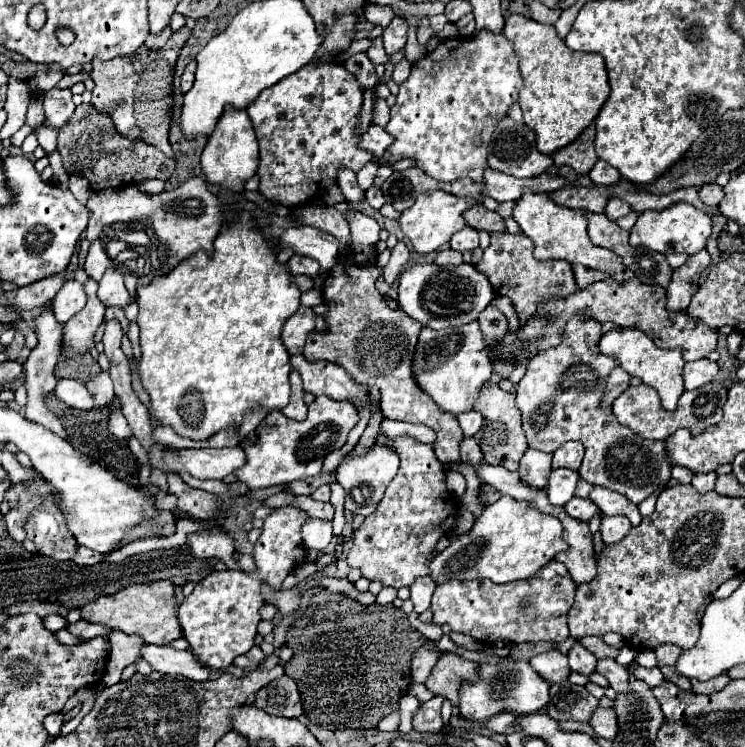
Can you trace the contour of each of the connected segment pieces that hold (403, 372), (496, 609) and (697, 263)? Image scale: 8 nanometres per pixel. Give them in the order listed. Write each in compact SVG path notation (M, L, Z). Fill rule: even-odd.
M305 203L295 209L295 219L301 225L317 227L321 231L331 233L339 241L339 257L331 271L327 273L323 281L323 305L327 307L327 313L323 315L327 329L311 333L305 341L303 355L311 361L325 359L331 363L341 365L359 385L377 387L381 397L379 405L383 411L383 417L409 421L409 423L423 423L431 427L437 433L435 441L435 455L441 463L459 461L459 441L463 437L463 431L451 413L443 413L439 405L415 385L413 375L413 353L419 339L419 333L423 325L419 321L411 319L403 309L389 309L379 291L375 289L375 281L381 275L381 267L377 261L369 261L365 265L357 263L353 259L355 249L351 243L351 231L343 215L331 207L331 205L317 205L317 203Z
M549 561L537 575L515 583L497 585L487 579L477 581L449 581L435 589L431 611L433 623L447 627L453 633L463 633L475 641L491 647L497 641L503 643L561 643L569 637L567 613L575 597L575 581L567 573L567 567L559 561ZM553 569L553 575L545 571Z
M701 249L695 255L689 255L689 259L673 271L673 277L667 285L667 309L687 309L691 297L699 289L699 279L703 271L709 267L709 253L707 249Z

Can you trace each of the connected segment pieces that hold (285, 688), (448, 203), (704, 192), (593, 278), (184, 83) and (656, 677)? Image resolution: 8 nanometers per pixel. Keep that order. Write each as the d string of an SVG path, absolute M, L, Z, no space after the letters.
M287 675L259 689L255 707L263 709L269 715L279 715L279 717L301 717L303 713L297 685Z
M433 191L433 193L421 193L417 197L417 201L413 203L413 207L405 209L399 217L399 225L401 225L401 231L405 233L405 237L411 241L413 249L417 253L431 253L431 251L437 251L441 245L449 243L451 235L457 233L459 229L463 229L465 221L463 221L463 211L469 209L471 205L475 205L477 201L465 201L465 199L459 199L451 193L445 193L445 191Z
M717 183L703 185L703 187L699 189L699 199L701 199L705 205L719 205L719 201L723 199L723 187L717 185Z
M575 265L575 267L573 267L573 273L575 273L575 281L577 281L579 289L587 289L589 285L593 285L593 283L603 281L603 279L609 277L609 275L603 273L603 271L587 269L587 267L583 267L583 265Z
M191 61L191 63L185 67L183 75L181 75L181 91L183 91L183 93L187 93L187 91L191 89L193 79L195 79L195 61Z
M637 665L637 667L635 667L635 677L641 679L641 681L647 681L647 685L651 685L651 687L661 685L661 683L665 681L663 673L661 673L657 667L653 667L653 669L645 669L645 667Z

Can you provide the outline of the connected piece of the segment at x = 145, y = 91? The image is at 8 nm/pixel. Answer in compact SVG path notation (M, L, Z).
M183 25L179 31L175 31L169 41L161 49L149 49L141 45L135 55L127 57L115 57L111 61L95 59L91 65L91 79L95 83L93 87L93 107L111 115L117 131L127 139L141 139L149 145L155 145L165 155L173 157L171 145L169 145L169 123L171 123L171 93L173 93L173 71L175 61L189 39L191 31L187 25Z

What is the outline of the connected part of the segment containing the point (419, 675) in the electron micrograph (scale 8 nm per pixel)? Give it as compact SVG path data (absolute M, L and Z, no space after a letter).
M419 647L413 655L413 665L411 665L411 675L413 675L413 681L417 683L425 683L429 671L433 669L435 661L439 659L439 651L433 651L433 649L425 649L425 647Z

